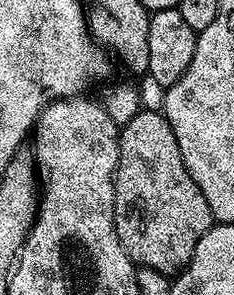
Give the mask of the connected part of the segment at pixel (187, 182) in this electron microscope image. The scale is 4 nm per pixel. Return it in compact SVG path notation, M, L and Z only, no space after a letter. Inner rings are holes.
M142 110L131 118L131 122L120 125L119 162L117 173L113 175L113 213L119 242L123 242L123 250L127 250L134 265L159 270L159 274L170 278L189 265L195 246L199 246L199 238L203 238L215 223L211 206L207 206L207 198L203 198L203 190L195 186L195 178L191 178L187 166L183 166L175 130L167 122L164 111Z

